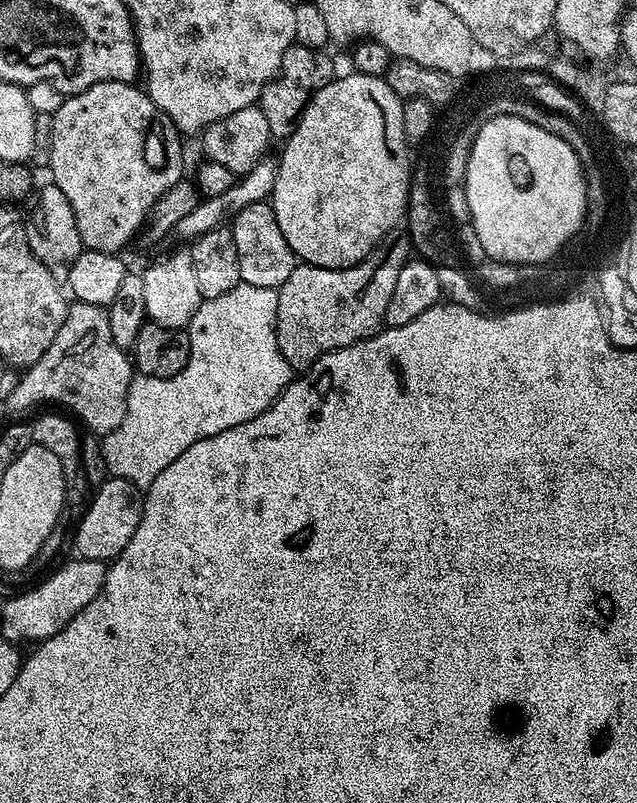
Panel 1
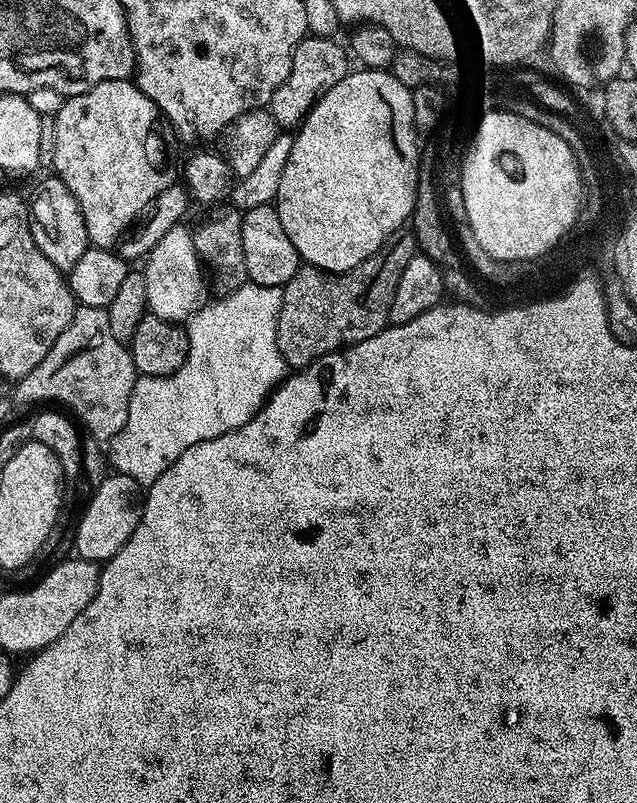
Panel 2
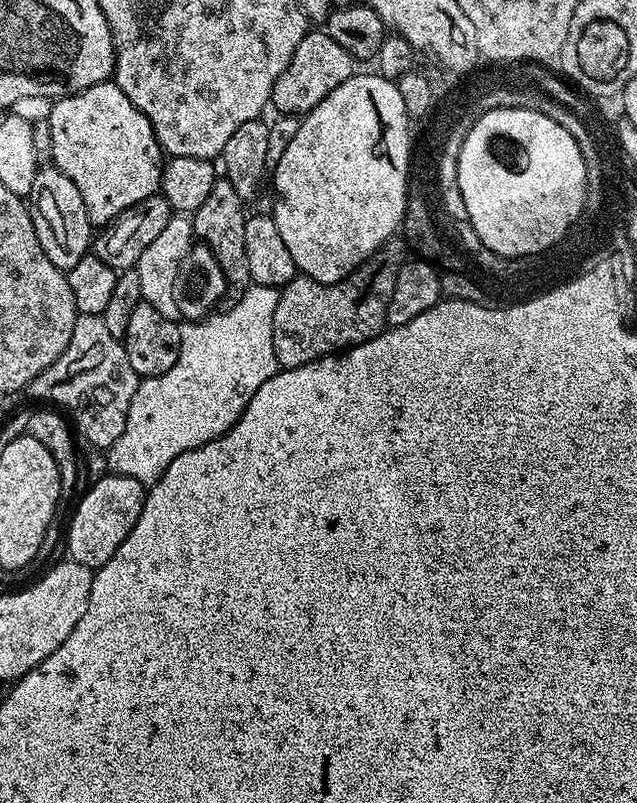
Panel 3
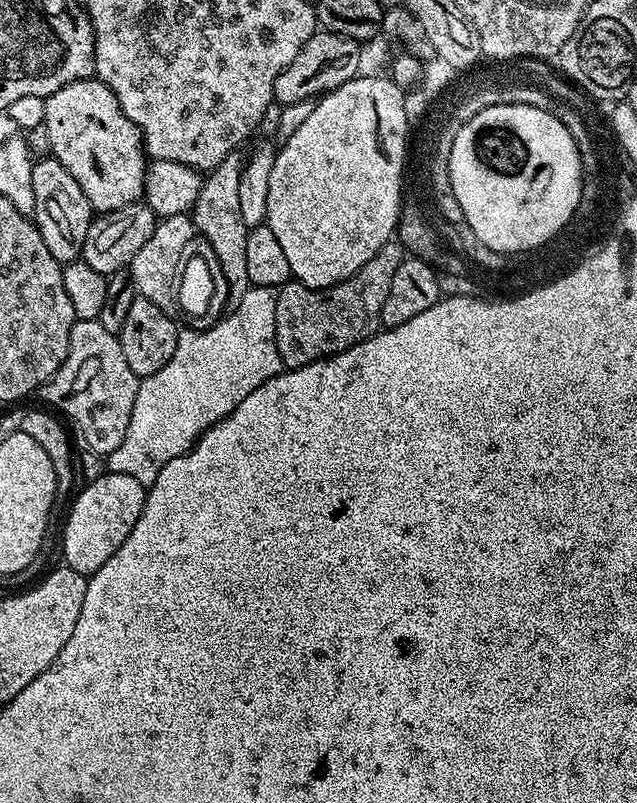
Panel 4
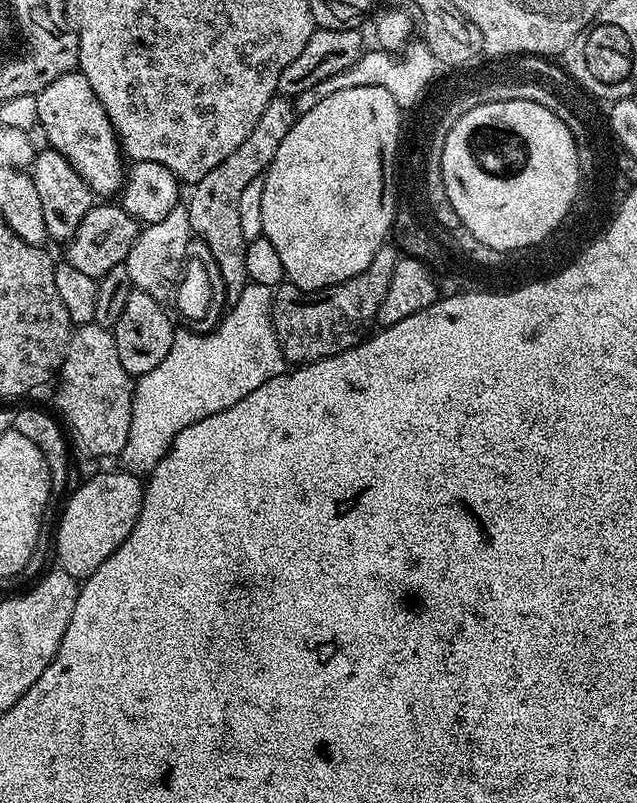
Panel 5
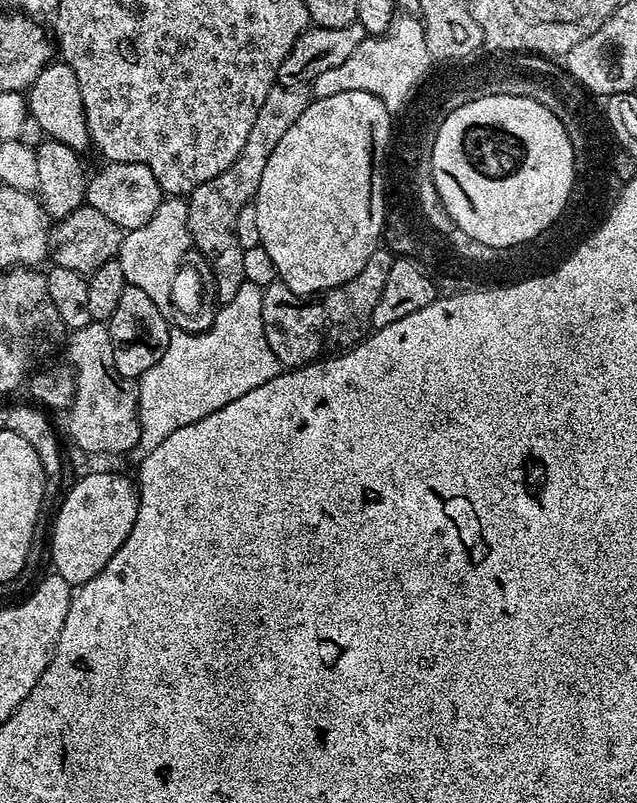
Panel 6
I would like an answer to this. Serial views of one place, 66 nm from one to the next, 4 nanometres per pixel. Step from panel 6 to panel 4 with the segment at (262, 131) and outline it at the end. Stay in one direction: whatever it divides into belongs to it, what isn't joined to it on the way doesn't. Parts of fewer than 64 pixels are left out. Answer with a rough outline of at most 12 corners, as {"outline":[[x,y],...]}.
{"outline":[[231,152],[203,177],[190,211],[222,266],[245,296],[246,238],[238,202],[245,157]]}

